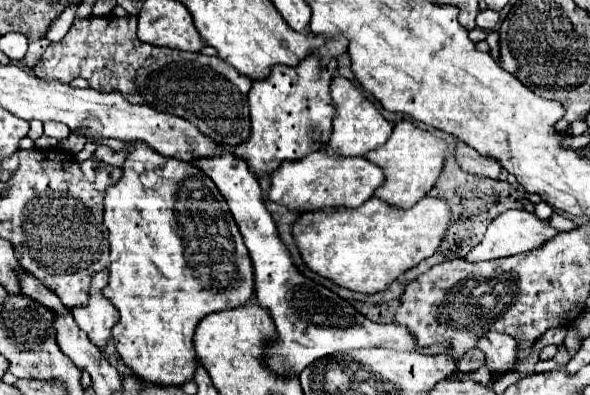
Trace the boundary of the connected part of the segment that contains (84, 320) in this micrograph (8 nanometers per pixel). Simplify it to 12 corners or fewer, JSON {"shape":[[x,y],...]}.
{"shape":[[107,269],[91,283],[87,307],[71,313],[91,343],[103,349],[117,309],[103,297]]}

